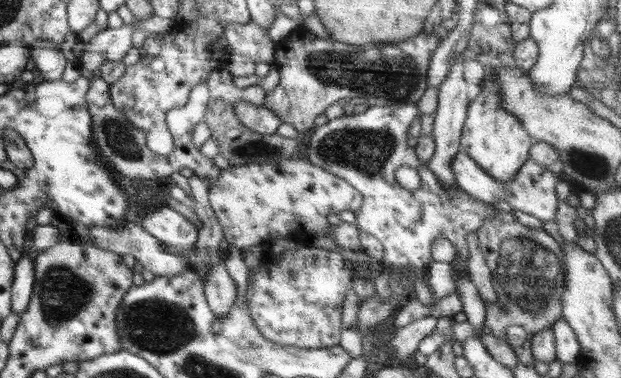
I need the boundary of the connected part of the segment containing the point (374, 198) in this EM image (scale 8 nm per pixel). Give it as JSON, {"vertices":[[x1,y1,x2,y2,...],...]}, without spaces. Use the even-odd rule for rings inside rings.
{"vertices":[[418,102,374,104,360,114,344,114,315,127,304,152,304,159,310,164,343,178,362,194,362,204,354,211,357,228,378,238,384,247,383,264,387,269,398,268,398,278,404,276,413,282,416,278,425,277,429,265,434,261,431,245,436,238,446,238,458,250,458,269,454,268,453,271,454,276,458,272,460,277,460,268,468,270,468,234,477,231,484,220,500,211,460,187,458,191,444,187,434,172,416,156,415,149,408,146,407,139,412,120,420,116],[404,165,419,171,421,188,410,191,396,182,396,169]]}

